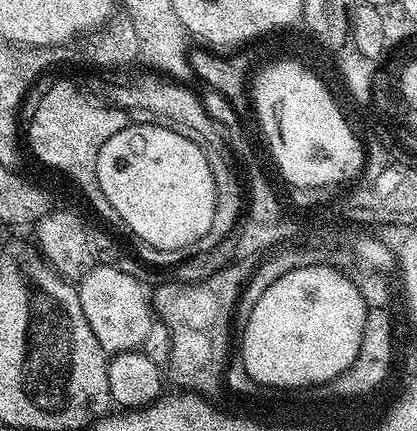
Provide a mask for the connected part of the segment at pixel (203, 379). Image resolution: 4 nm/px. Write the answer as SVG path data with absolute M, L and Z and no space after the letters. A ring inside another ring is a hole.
M247 265L238 266L235 275L227 277L211 275L207 283L183 283L170 279L166 285L151 293L151 308L156 320L163 322L171 331L171 355L167 366L167 377L174 381L178 390L198 395L213 395L227 377L229 358L229 329L234 328L232 313L239 299L237 289L244 280ZM203 289L205 293L197 293Z

